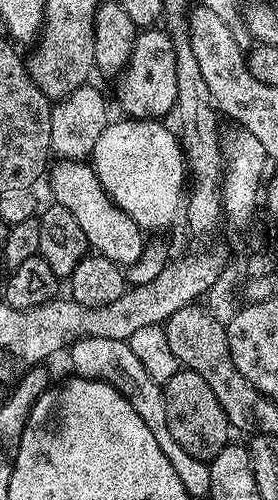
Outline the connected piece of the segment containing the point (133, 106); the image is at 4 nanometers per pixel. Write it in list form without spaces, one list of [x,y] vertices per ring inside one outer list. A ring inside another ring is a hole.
[[[155,26],[139,31],[132,54],[128,58],[125,68],[122,69],[118,80],[118,104],[122,107],[121,115],[131,120],[157,120],[169,117],[175,108],[178,98],[176,88],[176,50],[171,33],[161,32],[161,27]]]

